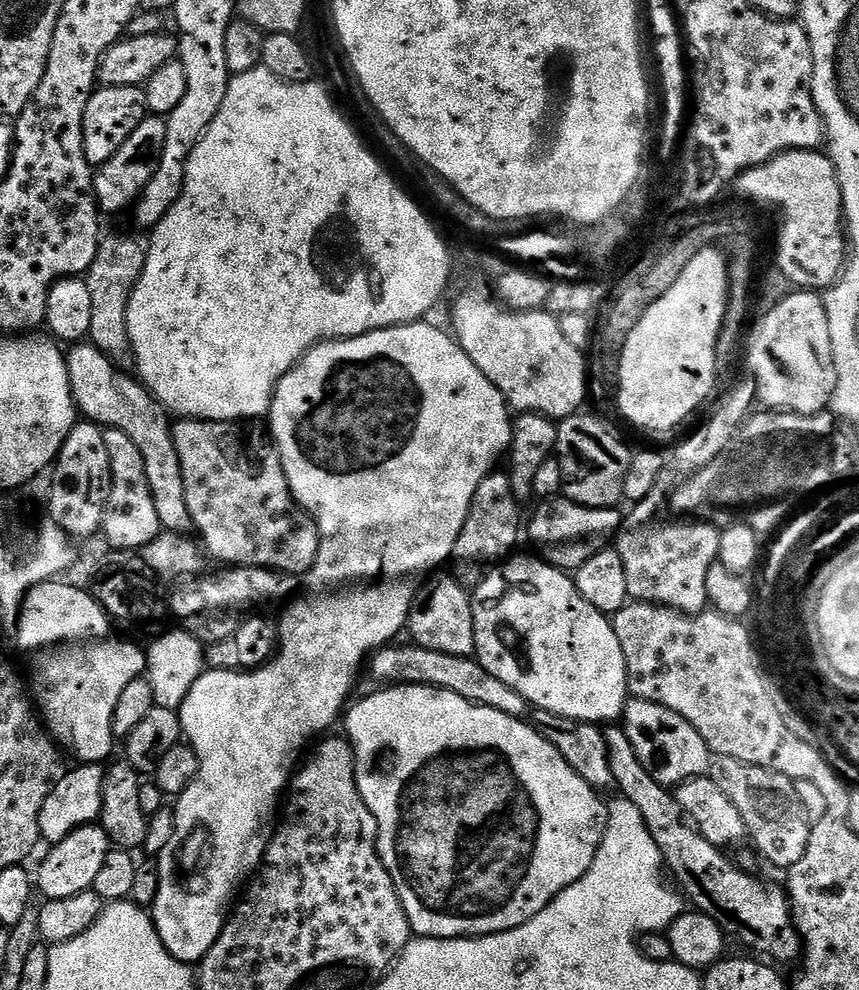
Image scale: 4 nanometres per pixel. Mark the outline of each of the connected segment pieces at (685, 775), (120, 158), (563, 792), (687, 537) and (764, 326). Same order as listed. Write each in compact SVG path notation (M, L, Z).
M629 699L624 706L622 727L630 738L630 746L634 746L634 754L638 754L638 762L646 766L659 784L675 786L709 771L710 753L702 734L698 734L698 730L694 730L686 718L674 714L674 710L665 704Z
M147 115L143 122L122 142L122 146L114 153L105 164L95 169L92 185L96 191L96 205L100 207L101 213L120 212L124 207L131 205L140 196L145 186L154 178L156 168L160 165L162 150L166 150L166 134L168 133L168 122L165 117Z
M424 684L381 688L384 688L381 692L358 701L356 705L353 703L347 709L346 739L352 746L352 756L356 760L356 785L378 826L376 848L380 851L380 861L392 875L396 893L413 933L420 938L458 940L498 934L530 922L559 892L578 882L578 878L590 870L600 849L604 831L608 829L608 806L603 799L600 801L601 793L589 786L570 767L566 758L562 758L562 754L558 754L558 750L554 750L554 746L550 746L550 742L546 742L546 738L542 738L542 734L523 719L502 714L481 704L471 704L450 690L428 688Z
M653 494L639 501L632 513L625 515L622 527L614 541L616 552L622 558L626 569L626 590L633 601L642 604L661 604L679 612L695 614L709 607L706 594L706 574L710 566L720 558L721 529L707 522L688 522L692 524L660 524L659 495Z
M793 290L786 298L782 298L782 302L778 302L778 306L774 306L770 311L763 313L756 324L756 329L751 332L746 340L746 348L748 344L748 364L756 371L756 380L754 379L754 387L759 403L765 409L779 410L782 412L797 412L798 414L814 414L815 412L823 412L832 403L832 395L834 394L834 386L836 385L836 367L834 366L834 350L830 346L830 322L826 318L826 310L824 309L823 299L815 291L800 292Z

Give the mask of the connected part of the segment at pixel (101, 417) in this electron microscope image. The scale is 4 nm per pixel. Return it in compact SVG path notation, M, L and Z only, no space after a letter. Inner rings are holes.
M76 342L69 348L72 349L67 349L66 359L77 413L85 421L130 434L142 454L142 462L146 462L146 478L150 482L150 494L154 494L154 510L158 510L161 529L187 533L193 523L184 501L182 466L174 446L169 413L139 379L131 380L126 373L119 372L117 361L95 344Z

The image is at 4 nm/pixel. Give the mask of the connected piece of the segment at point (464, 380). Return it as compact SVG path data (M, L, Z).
M428 323L399 324L393 328L379 328L361 336L352 336L349 340L326 340L322 344L316 344L280 379L276 392L272 395L266 417L267 423L272 423L270 439L276 445L276 452L280 456L280 465L286 474L290 495L316 522L320 545L318 558L312 569L306 573L305 580L308 581L305 584L303 581L302 591L287 605L289 608L281 614L280 620L278 619L278 647L272 659L267 664L251 670L201 672L194 686L190 686L190 694L186 694L178 709L183 735L196 751L200 765L194 782L190 782L187 790L175 801L176 825L170 834L170 842L166 842L158 857L160 889L156 903L150 909L150 915L156 921L156 929L168 953L186 965L199 965L200 959L208 953L210 946L218 942L218 934L222 934L238 893L249 883L250 877L264 861L268 841L272 839L274 825L278 820L282 797L301 759L300 751L307 746L308 740L315 741L321 734L329 731L327 728L339 716L341 719L349 703L348 695L356 684L360 663L363 660L365 663L376 649L391 645L395 641L392 639L399 632L405 631L410 606L422 578L435 573L439 564L453 559L452 551L458 542L458 534L462 534L462 526L466 522L472 499L482 478L486 478L489 472L499 465L496 463L499 460L501 463L502 457L509 451L513 417L510 415L508 403L504 401L504 395L500 393L498 386L494 386L494 382L490 382L490 378L486 378L486 374L482 374L482 370L478 370L478 366L474 366L474 362L470 362L468 355L460 349L459 344L447 331L444 333L442 329Z

